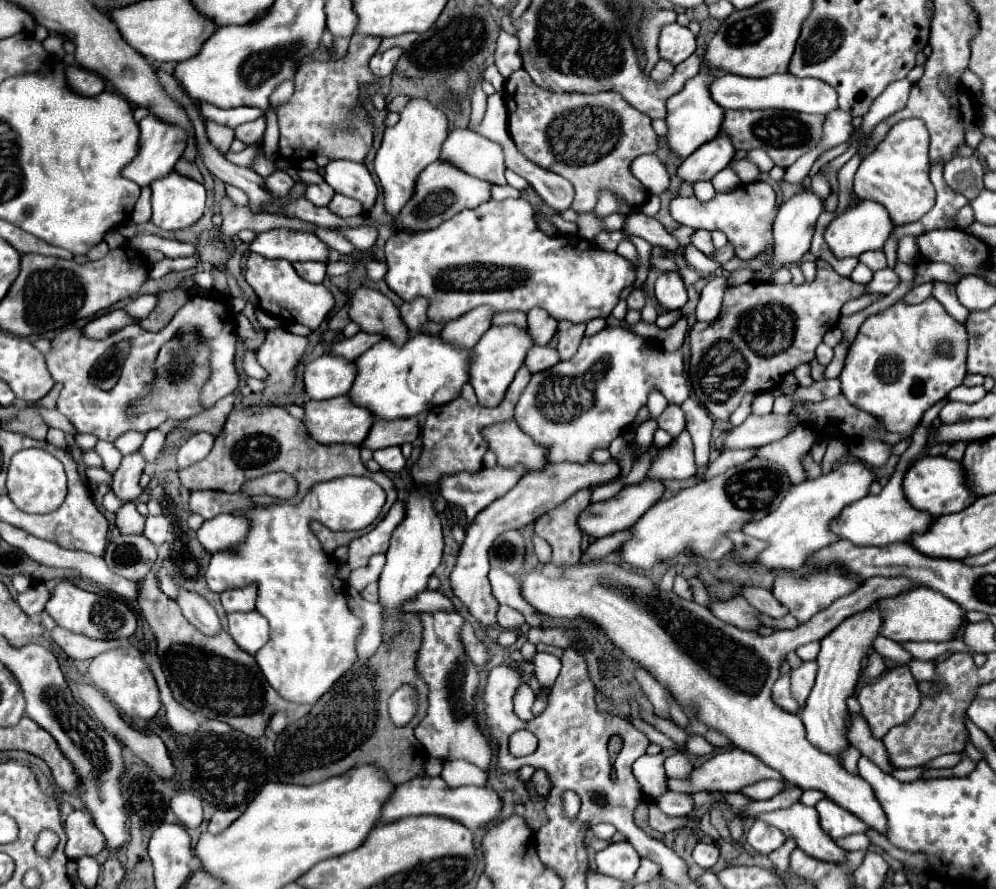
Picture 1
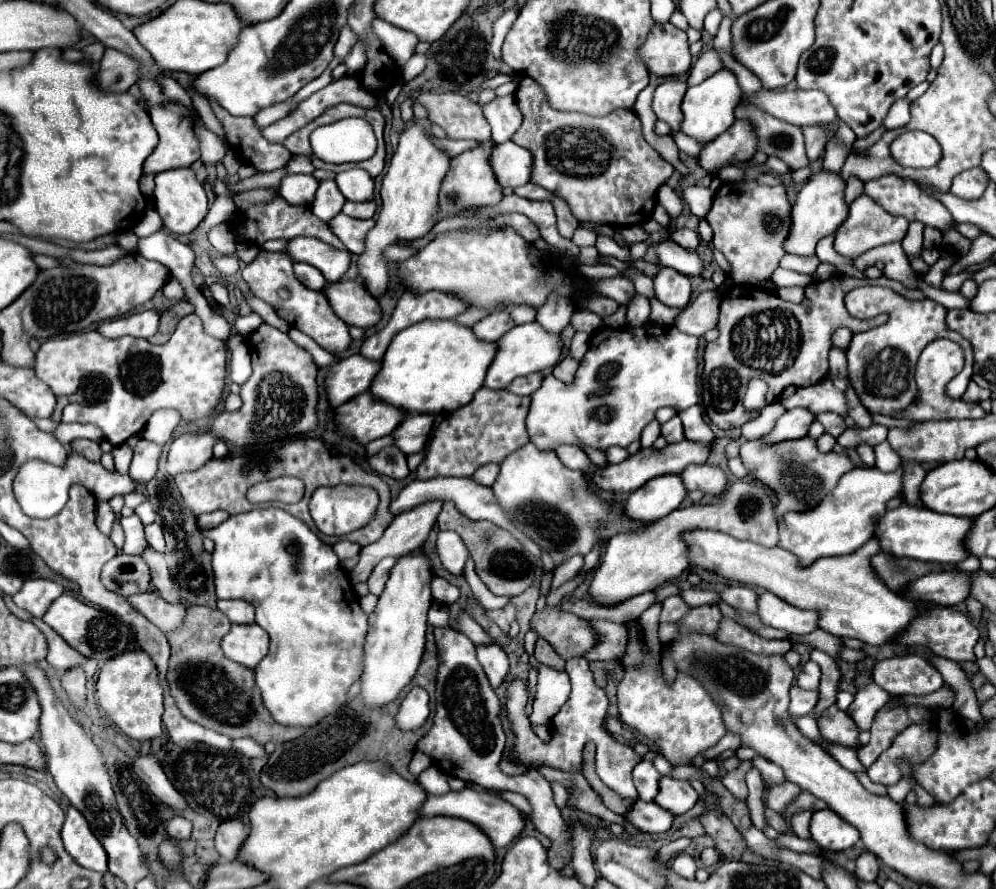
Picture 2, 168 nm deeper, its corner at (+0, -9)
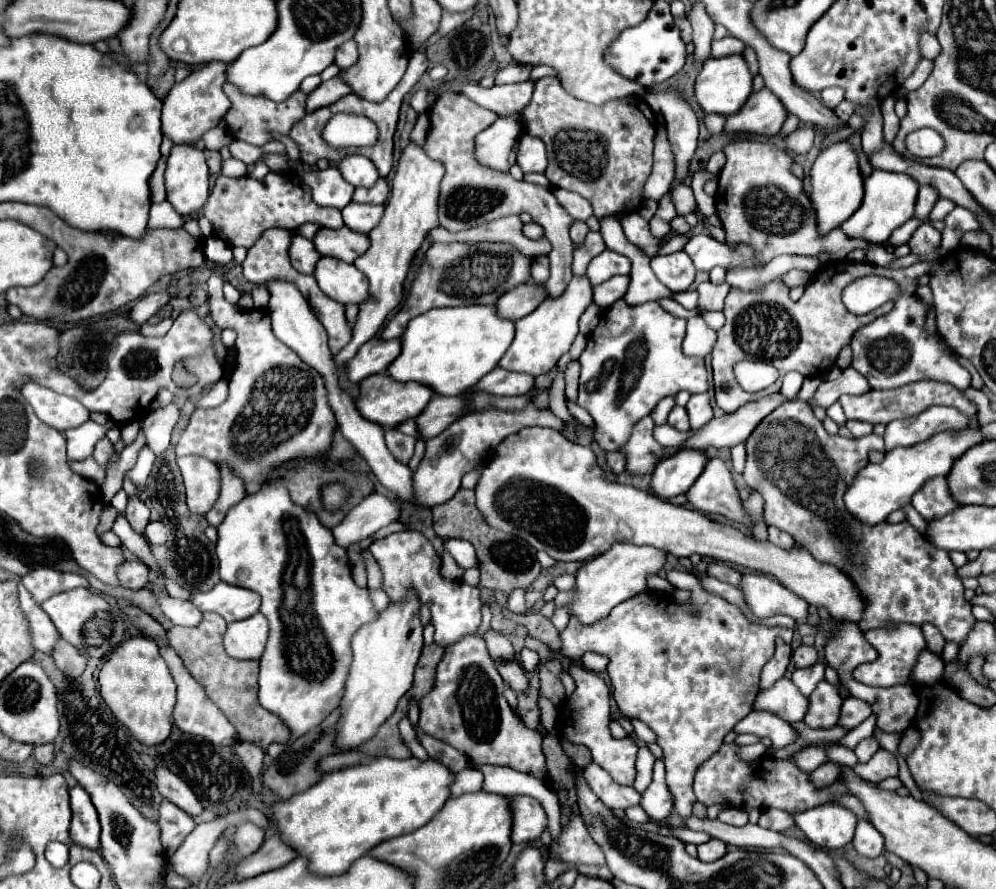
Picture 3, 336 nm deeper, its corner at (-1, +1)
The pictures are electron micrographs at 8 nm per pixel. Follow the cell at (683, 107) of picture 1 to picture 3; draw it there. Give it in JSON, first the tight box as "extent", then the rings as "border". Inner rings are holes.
{"extent":[694,54,752,116],"border":[[[740,54],[724,58],[708,58],[702,70],[698,72],[694,84],[696,102],[704,114],[720,114],[720,116],[736,114],[742,108],[742,104],[748,100],[750,92],[752,92],[752,74]]]}

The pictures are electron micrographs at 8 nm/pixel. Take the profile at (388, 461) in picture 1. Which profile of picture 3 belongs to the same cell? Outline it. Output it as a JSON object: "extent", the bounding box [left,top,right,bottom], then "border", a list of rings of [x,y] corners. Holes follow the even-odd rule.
{"extent":[386,428,416,464],"border":[[[392,428],[386,430],[386,446],[398,462],[402,462],[402,464],[410,462],[412,454],[414,454],[414,444],[416,444],[416,438],[410,438],[410,436],[396,432]]]}

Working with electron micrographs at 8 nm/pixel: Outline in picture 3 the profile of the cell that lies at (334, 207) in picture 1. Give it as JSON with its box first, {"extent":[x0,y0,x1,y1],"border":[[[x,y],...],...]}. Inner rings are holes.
{"extent":[352,178,388,204],"border":[[[380,178],[372,188],[356,188],[352,202],[366,202],[366,204],[384,204],[388,198],[388,184]]]}

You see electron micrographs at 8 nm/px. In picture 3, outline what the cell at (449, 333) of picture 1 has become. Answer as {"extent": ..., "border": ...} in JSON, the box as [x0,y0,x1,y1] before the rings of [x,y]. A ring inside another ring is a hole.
{"extent":[496,284,546,320],"border":[[[520,284],[514,290],[502,294],[502,298],[498,298],[496,308],[498,308],[498,316],[506,318],[506,320],[520,320],[526,314],[530,314],[542,300],[546,298],[544,288],[534,286],[534,284]]]}

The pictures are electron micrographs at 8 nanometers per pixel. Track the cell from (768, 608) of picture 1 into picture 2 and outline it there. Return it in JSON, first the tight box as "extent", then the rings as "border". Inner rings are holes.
{"extent":[721,586,757,612],"border":[[[727,586],[721,592],[721,600],[733,608],[757,612],[757,594],[749,586]]]}

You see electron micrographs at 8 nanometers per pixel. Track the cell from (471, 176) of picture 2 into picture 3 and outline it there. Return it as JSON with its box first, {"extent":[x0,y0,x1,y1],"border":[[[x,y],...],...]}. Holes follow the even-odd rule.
{"extent":[474,116,522,172],"border":[[[520,116],[498,118],[490,128],[480,132],[474,140],[474,158],[478,164],[490,166],[498,172],[508,172],[516,162],[516,142],[522,134]]]}

